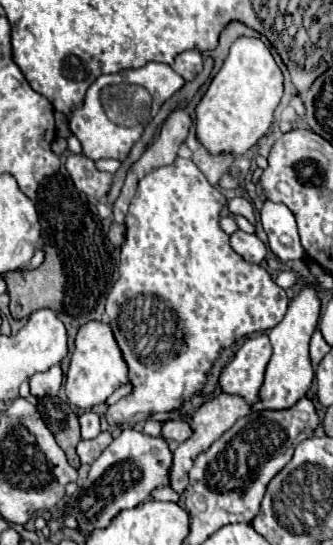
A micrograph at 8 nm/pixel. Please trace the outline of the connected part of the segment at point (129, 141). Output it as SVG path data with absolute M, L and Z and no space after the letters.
M147 63L139 69L101 75L89 85L83 105L71 113L69 129L81 141L89 159L123 161L129 155L133 143L143 135L145 125L157 115L159 107L183 87L183 83L183 77L165 63Z

